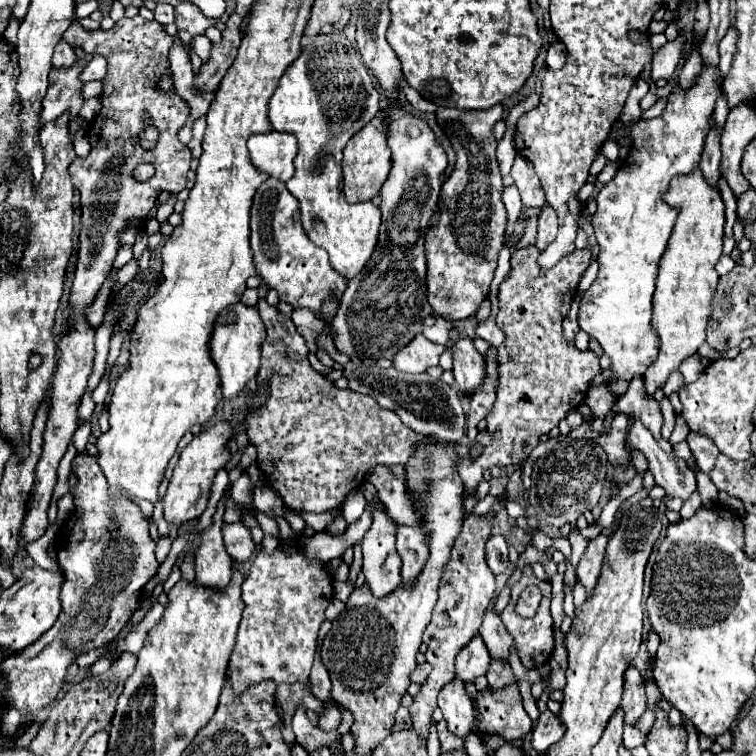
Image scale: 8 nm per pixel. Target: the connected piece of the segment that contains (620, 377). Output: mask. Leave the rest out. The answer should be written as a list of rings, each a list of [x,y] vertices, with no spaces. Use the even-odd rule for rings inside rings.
[[[703,67],[701,73],[697,75],[695,87],[689,91],[675,89],[675,93],[669,97],[665,111],[655,117],[655,119],[643,119],[633,125],[631,137],[633,143],[629,147],[629,155],[625,163],[617,169],[615,177],[603,185],[603,189],[597,195],[597,211],[591,219],[591,225],[595,229],[597,243],[601,247],[599,251],[599,275],[593,281],[593,285],[585,291],[585,297],[581,299],[579,307],[579,327],[587,331],[593,339],[597,339],[605,351],[605,355],[611,357],[613,373],[615,379],[609,383],[611,391],[621,395],[627,391],[629,381],[645,373],[647,367],[655,361],[659,353],[659,341],[651,329],[651,311],[653,311],[653,293],[655,293],[655,277],[657,277],[657,263],[663,251],[667,249],[675,219],[677,219],[677,209],[669,207],[663,203],[663,193],[669,189],[669,181],[675,175],[689,173],[695,169],[701,161],[703,153],[703,143],[709,133],[709,117],[713,115],[715,109],[715,99],[719,97],[719,69],[717,67]]]

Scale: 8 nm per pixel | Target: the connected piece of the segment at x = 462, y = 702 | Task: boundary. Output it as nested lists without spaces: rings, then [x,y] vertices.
[[[455,677],[451,683],[447,683],[447,687],[439,693],[439,707],[443,711],[449,731],[459,737],[469,733],[473,723],[473,705],[463,681]]]

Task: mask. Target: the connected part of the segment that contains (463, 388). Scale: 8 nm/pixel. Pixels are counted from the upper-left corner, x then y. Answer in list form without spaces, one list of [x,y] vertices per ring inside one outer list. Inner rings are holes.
[[[459,333],[453,341],[453,373],[455,387],[463,395],[473,395],[485,377],[485,361],[475,349],[473,339]]]

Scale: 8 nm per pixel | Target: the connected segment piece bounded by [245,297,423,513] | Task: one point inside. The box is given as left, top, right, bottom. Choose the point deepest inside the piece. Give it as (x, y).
(316, 443)

